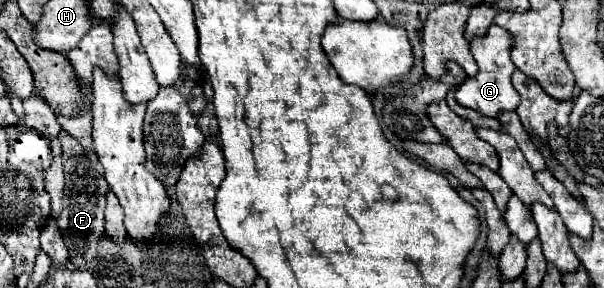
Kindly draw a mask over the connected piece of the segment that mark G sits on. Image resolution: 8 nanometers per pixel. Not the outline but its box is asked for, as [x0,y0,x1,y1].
[455,24,519,116]

